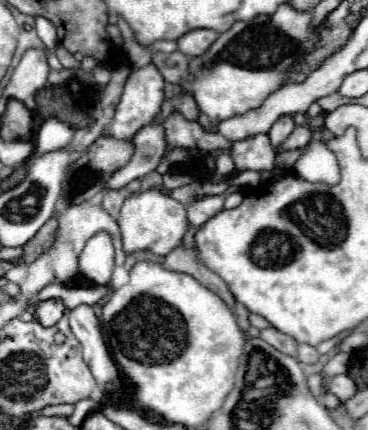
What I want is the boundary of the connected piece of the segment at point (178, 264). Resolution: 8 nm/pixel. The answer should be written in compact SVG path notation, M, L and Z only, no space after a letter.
M180 245L178 251L172 251L170 255L164 257L162 267L170 269L170 271L192 275L196 281L200 281L204 287L208 287L212 293L216 293L234 311L234 297L230 295L226 283L218 275L214 275L210 269L206 269L202 263L198 263L196 255L198 255L196 249L186 249Z

